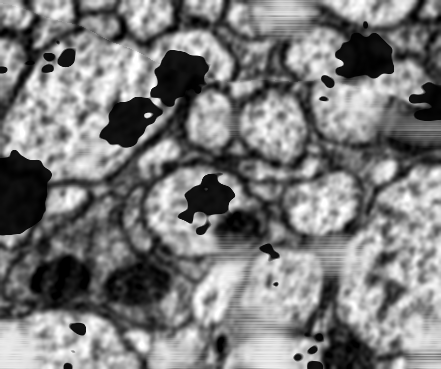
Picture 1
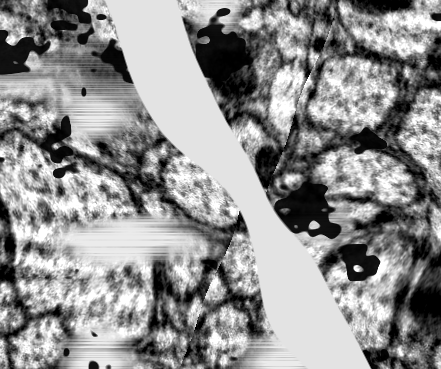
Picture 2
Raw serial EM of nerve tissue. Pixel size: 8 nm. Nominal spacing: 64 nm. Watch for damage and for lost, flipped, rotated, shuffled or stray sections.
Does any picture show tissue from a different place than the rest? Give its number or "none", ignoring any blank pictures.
none

